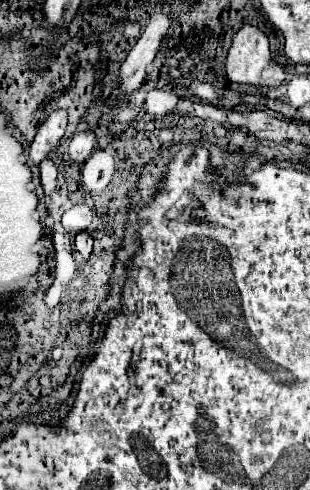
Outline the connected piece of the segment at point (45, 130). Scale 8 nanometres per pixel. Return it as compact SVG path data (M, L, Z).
M58 109L48 115L48 119L40 125L34 141L28 147L28 157L34 165L40 165L50 151L54 151L64 137L66 131L66 111Z

